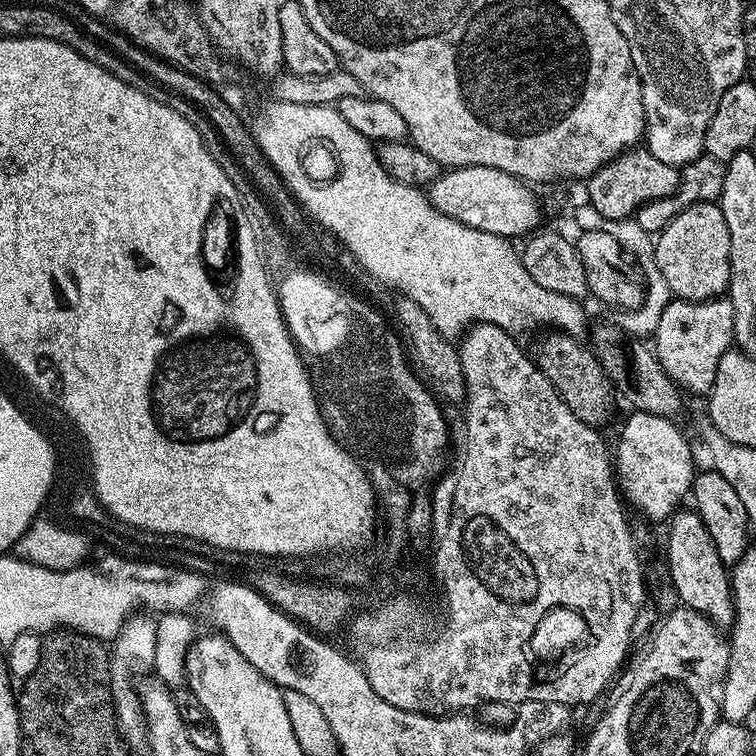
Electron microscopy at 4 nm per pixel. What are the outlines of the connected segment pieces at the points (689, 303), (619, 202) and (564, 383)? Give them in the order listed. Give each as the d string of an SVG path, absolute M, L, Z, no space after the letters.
M669 299L654 333L654 351L666 374L685 393L708 394L715 384L719 359L733 347L734 306L731 299L677 300Z
M637 146L616 156L606 166L602 166L592 176L587 177L587 203L602 214L602 218L626 220L635 217L646 202L654 202L654 198L666 198L666 194L674 194L680 185L680 168L670 162L662 162L650 154L647 147Z
M563 330L549 331L549 336L537 346L534 359L537 366L550 378L554 390L574 410L574 415L590 427L599 429L612 416L612 396L614 389L610 378L602 370L598 358L593 354L591 347L579 344L575 335Z

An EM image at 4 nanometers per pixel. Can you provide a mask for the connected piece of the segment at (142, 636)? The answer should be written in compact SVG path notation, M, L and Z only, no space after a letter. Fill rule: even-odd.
M139 612L133 615L123 624L122 630L116 636L112 644L112 701L115 704L116 721L119 724L120 736L127 744L129 751L144 750L147 745L147 728L144 722L143 708L141 706L139 691L134 690L134 680L131 676L136 676L143 672L144 668L153 667L157 654L157 619L150 614Z

